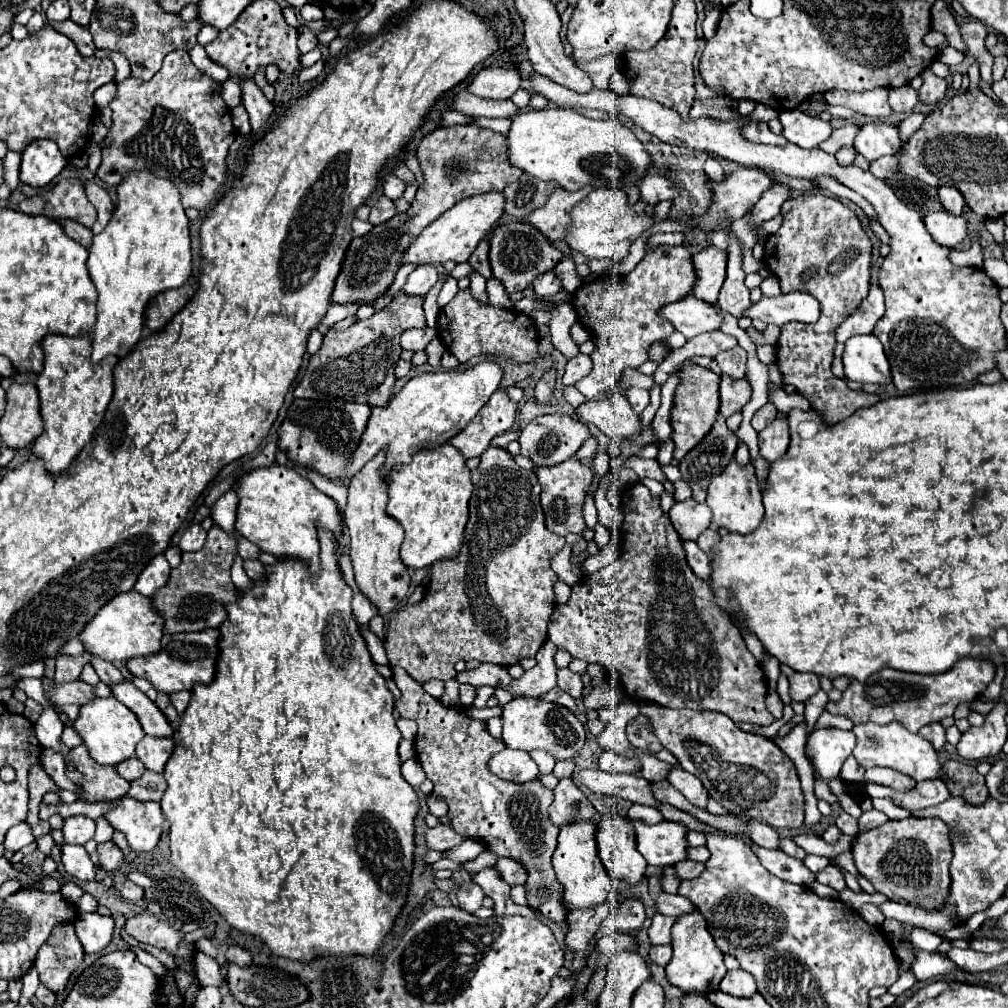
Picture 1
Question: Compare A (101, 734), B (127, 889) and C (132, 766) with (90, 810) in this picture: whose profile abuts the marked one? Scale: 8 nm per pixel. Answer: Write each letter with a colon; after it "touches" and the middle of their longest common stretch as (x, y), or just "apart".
A: apart
B: apart
C: apart

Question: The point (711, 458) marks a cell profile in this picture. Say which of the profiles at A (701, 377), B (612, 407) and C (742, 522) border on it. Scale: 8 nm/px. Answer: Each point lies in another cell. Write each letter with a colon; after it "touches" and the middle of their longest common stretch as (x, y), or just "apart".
A: touches (702, 438)
B: apart
C: touches (713, 477)

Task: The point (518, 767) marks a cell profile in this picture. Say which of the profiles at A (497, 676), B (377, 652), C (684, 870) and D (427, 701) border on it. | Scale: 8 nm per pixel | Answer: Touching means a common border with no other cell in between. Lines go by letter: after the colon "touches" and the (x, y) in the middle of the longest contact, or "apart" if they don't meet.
A: apart
B: apart
C: apart
D: touches (501, 777)

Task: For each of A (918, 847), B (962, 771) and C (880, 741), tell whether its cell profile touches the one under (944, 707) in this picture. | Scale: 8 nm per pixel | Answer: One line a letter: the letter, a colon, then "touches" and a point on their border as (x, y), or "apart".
A: apart
B: apart
C: touches (887, 723)

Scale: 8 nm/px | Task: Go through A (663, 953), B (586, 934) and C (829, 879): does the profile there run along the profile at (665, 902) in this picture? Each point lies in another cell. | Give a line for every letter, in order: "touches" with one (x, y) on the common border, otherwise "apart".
A: apart
B: apart
C: apart

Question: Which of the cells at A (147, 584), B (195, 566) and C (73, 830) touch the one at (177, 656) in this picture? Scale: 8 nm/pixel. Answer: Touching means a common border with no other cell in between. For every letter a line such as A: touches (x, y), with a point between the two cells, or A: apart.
A: apart
B: touches (191, 631)
C: apart

